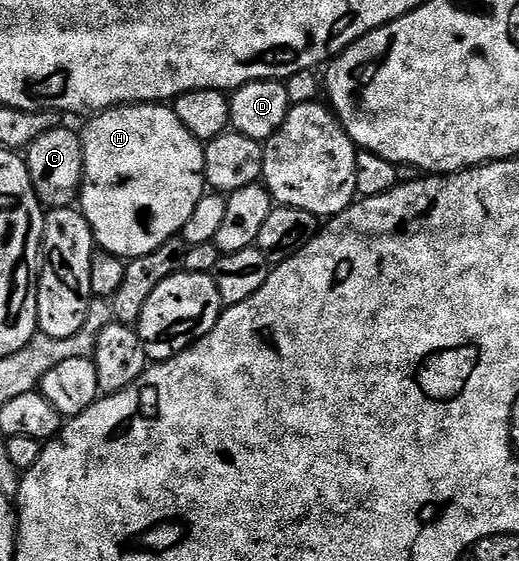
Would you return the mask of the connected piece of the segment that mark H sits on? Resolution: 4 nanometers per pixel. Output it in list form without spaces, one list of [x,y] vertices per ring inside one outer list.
[[[163,102],[153,104],[121,104],[117,108],[107,108],[103,112],[96,112],[90,117],[87,129],[82,129],[83,141],[83,187],[79,193],[78,203],[81,205],[83,217],[89,222],[91,232],[95,235],[95,243],[102,251],[121,256],[124,260],[132,260],[138,256],[149,254],[161,246],[161,242],[176,239],[182,233],[185,222],[189,222],[189,214],[193,214],[197,202],[205,195],[205,158],[203,157],[204,145],[196,140],[185,126],[181,126],[181,118],[177,118],[174,107]]]

